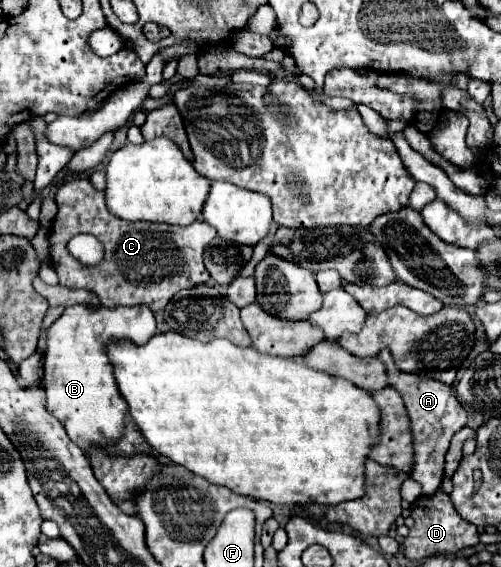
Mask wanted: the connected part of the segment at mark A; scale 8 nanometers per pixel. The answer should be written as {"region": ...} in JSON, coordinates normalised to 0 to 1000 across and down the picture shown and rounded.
{"region":[[[760,617],[752,624],[760,638],[768,638],[772,649],[772,667],[776,681],[788,684],[812,720],[816,741],[820,741],[820,765],[824,765],[824,825],[816,832],[816,843],[840,854],[840,871],[856,878],[856,871],[872,868],[884,847],[884,818],[888,818],[888,801],[896,794],[896,780],[908,762],[916,762],[928,744],[932,744],[932,723],[916,713],[916,705],[904,698],[900,681],[864,670],[864,667],[836,667],[828,660],[808,660],[796,656],[784,642],[784,631],[776,617]]]}

